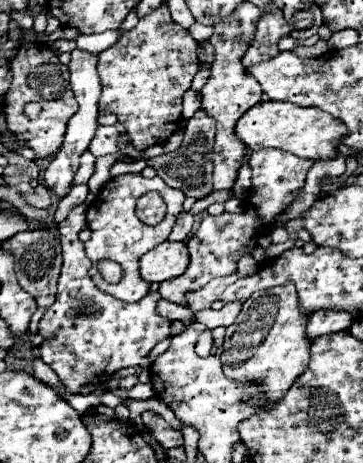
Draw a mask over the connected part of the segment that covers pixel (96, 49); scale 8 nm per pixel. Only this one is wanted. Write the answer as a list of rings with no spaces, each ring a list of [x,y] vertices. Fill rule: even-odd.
[[[110,30],[110,32],[102,32],[102,34],[90,34],[90,36],[80,34],[76,38],[76,44],[78,44],[80,50],[90,50],[94,54],[100,54],[102,50],[110,48],[116,42],[118,36],[120,36],[118,30]]]

